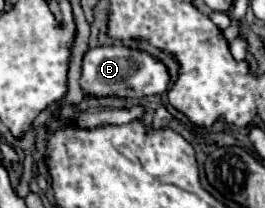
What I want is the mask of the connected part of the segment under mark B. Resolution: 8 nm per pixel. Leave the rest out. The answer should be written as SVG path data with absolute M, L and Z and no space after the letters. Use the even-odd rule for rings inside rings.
M102 46L88 48L82 58L80 88L84 96L92 98L146 98L152 94L162 94L168 88L168 70L162 62L146 52L130 50L126 46ZM132 92L132 94L126 94Z

